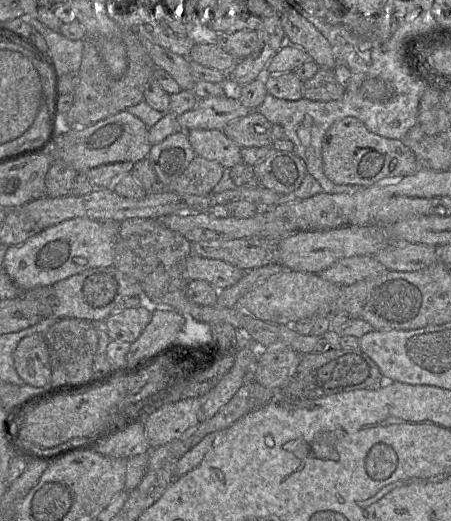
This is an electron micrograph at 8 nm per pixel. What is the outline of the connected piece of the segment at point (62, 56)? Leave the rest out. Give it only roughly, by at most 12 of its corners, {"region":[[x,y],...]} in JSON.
{"region":[[36,17],[27,18],[45,39],[60,77],[79,72],[84,40],[70,40]]}

